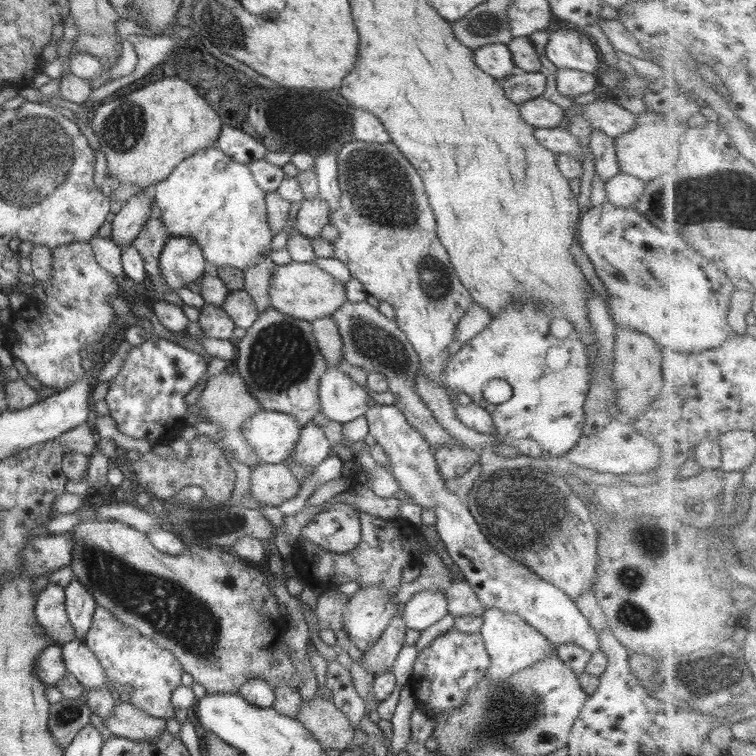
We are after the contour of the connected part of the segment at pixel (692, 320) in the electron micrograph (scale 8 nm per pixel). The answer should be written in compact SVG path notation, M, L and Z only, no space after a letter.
M606 200L598 206L590 206L580 216L577 240L610 293L608 302L616 324L647 334L662 348L676 348L678 352L700 353L720 348L735 334L729 317L736 283L717 262L692 248L682 232L660 230L635 208L617 207Z

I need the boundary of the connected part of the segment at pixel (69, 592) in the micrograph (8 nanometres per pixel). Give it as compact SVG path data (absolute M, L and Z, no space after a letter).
M72 579L65 588L65 604L68 621L75 628L75 636L86 636L92 626L97 604L92 594L78 580Z

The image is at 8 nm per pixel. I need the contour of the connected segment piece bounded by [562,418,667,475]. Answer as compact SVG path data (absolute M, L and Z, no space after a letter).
M623 418L613 419L608 422L606 426L602 426L596 434L582 434L576 443L576 446L562 454L562 457L567 458L574 464L584 468L590 468L590 470L595 470L598 473L609 473L612 475L620 474L634 474L641 473L645 470L654 470L658 466L660 460L662 460L662 454L667 452L662 452L660 450L660 445L650 441L650 439L640 435L636 429L632 426L630 422L625 422Z

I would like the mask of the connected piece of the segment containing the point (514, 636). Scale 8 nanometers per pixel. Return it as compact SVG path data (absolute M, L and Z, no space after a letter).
M486 608L482 614L483 625L480 634L483 636L485 648L491 659L490 667L485 676L492 678L494 682L506 682L523 668L533 666L536 662L557 655L556 645L548 641L542 633L530 626L523 618L514 612L498 610L496 608Z

